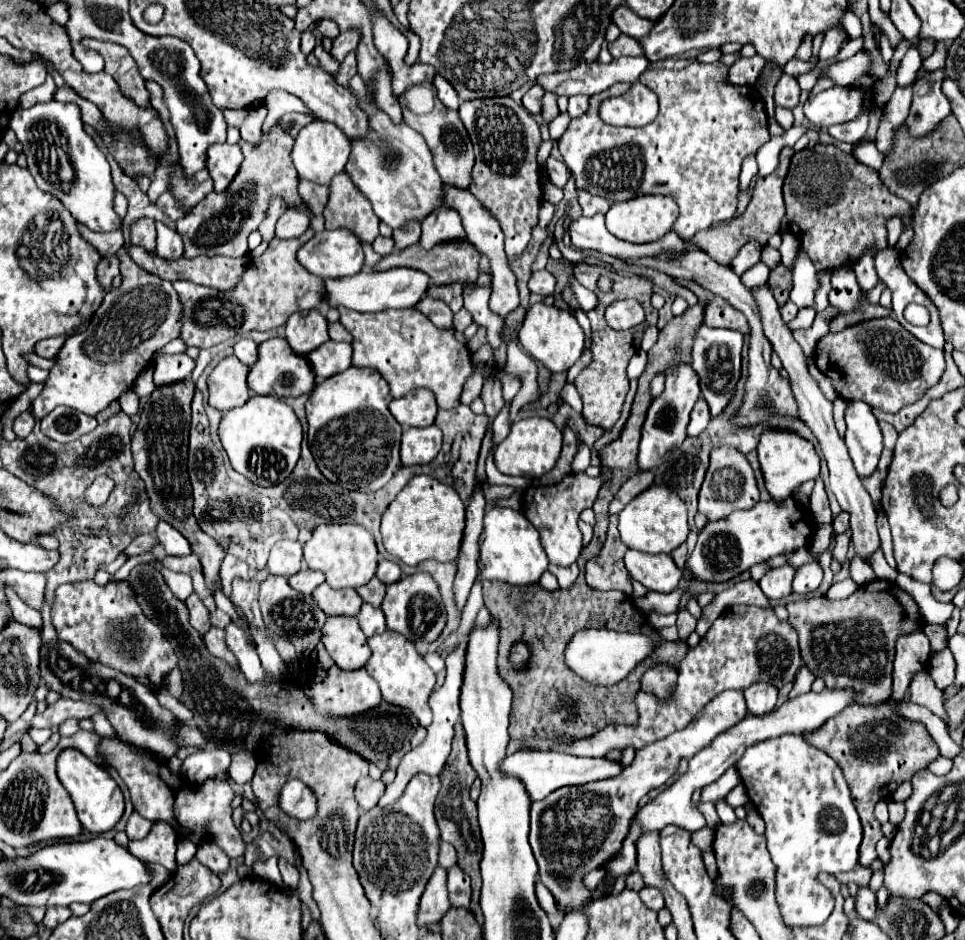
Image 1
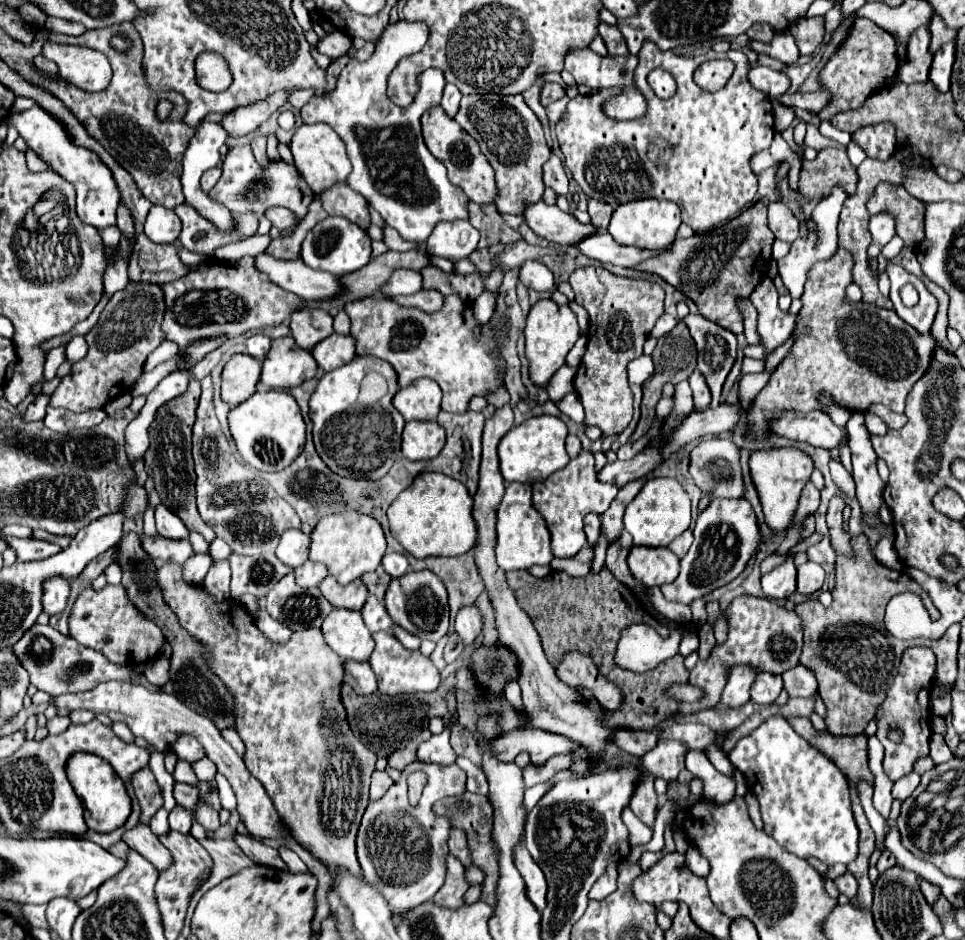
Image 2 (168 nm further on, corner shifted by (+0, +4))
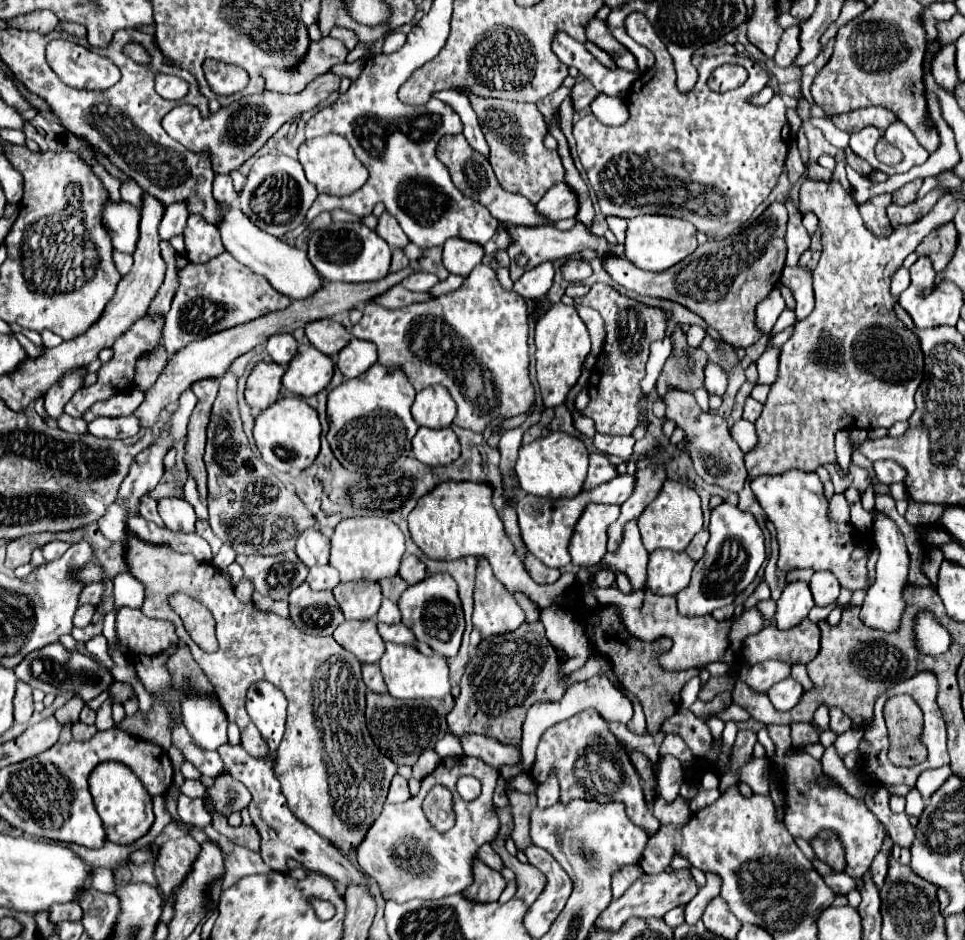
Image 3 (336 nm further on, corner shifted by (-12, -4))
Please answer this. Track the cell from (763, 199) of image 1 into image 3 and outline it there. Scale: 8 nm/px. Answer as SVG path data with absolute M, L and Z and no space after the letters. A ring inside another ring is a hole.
M772 203L742 231L722 241L706 241L704 245L698 245L692 257L686 257L680 261L680 265L674 265L664 273L644 273L642 269L636 269L636 265L632 265L628 259L612 257L604 261L604 267L610 277L622 287L640 295L676 301L700 315L708 327L716 329L722 335L726 343L748 349L762 337L762 331L756 327L756 305L774 289L784 269L784 233L786 207L784 203Z

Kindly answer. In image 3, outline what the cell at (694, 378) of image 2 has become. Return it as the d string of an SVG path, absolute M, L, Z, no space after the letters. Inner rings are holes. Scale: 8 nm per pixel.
M710 361L704 369L706 373L706 381L704 381L704 389L708 391L708 395L724 395L724 389L726 389L726 381L728 381L728 375L726 371L716 365L714 361Z

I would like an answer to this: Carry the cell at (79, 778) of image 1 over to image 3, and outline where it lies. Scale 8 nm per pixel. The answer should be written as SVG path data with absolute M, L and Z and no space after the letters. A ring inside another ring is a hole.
M106 761L106 763L96 765L88 777L88 789L94 799L96 811L102 817L108 841L130 845L142 835L146 835L148 829L152 827L154 823L152 797L148 795L148 791L140 785L136 775L132 775L132 771L124 763Z

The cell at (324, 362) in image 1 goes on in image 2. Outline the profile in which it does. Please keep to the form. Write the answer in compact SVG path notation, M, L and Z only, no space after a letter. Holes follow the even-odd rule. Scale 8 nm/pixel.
M332 333L330 337L326 337L324 341L320 341L314 349L312 355L318 361L318 365L324 371L334 371L346 363L350 363L356 357L356 349L354 349L354 337L352 335L340 335L340 333Z

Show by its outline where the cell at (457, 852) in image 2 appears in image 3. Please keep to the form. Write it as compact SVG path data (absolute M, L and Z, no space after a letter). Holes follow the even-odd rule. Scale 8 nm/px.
M486 843L486 845L482 845L480 849L478 849L478 855L476 855L482 863L486 863L488 867L492 867L492 869L496 869L496 871L500 871L502 869L502 861L500 861L500 857L492 851L492 847Z

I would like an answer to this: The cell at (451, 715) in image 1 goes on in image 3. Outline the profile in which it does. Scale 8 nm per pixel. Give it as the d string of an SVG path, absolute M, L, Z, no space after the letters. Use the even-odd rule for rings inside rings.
M480 561L476 569L472 623L482 637L502 635L524 623L524 611L494 577L488 561Z

